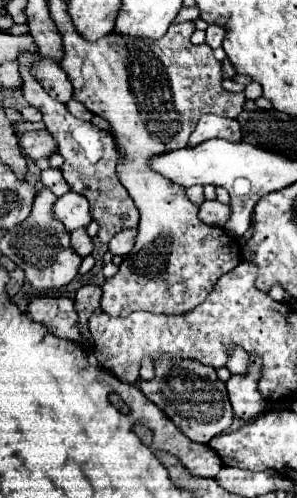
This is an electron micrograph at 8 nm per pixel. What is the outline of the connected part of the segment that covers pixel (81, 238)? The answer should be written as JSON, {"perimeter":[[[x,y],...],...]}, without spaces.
{"perimeter":[[[79,228],[79,230],[71,232],[71,246],[79,256],[87,256],[87,254],[93,252],[93,240],[89,238],[85,228]]]}

